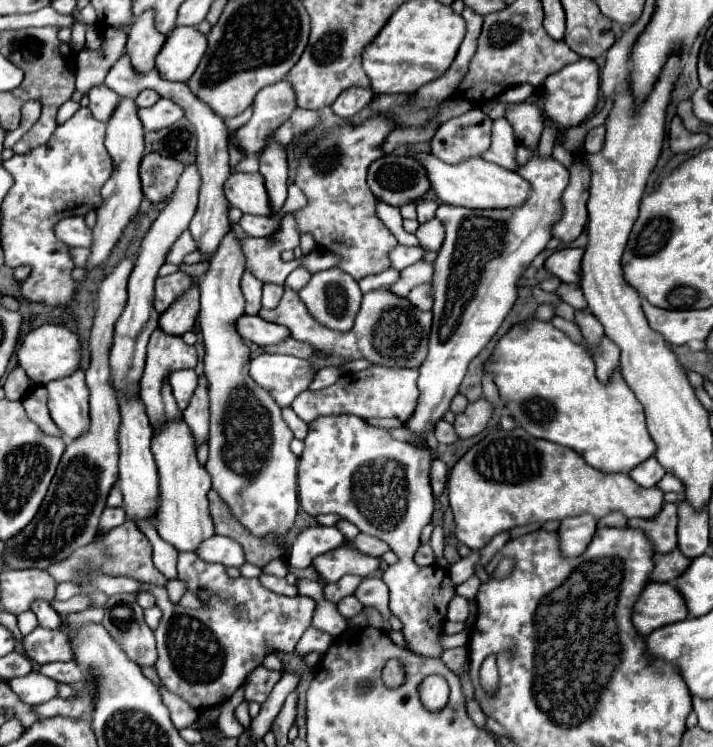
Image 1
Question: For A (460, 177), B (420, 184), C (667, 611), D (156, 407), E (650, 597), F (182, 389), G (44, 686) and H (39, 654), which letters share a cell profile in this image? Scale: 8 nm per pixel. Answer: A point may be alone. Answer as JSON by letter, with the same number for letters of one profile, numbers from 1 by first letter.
{"A":1,"B":2,"C":3,"D":4,"E":3,"F":5,"G":6,"H":7}

